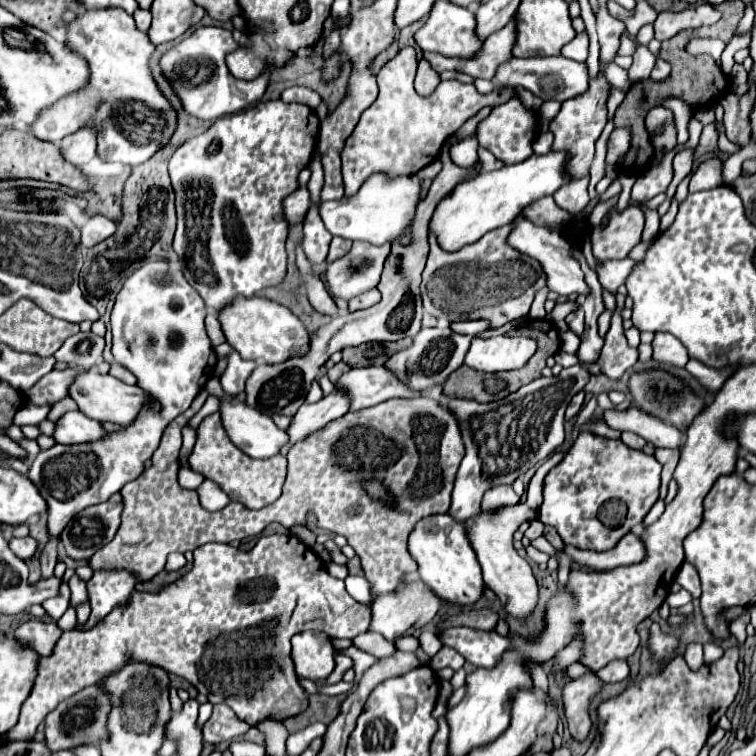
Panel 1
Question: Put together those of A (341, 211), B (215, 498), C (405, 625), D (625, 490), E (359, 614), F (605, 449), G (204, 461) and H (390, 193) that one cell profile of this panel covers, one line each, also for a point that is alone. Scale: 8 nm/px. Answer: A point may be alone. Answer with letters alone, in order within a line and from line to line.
A H
B
C
D F
E
G

